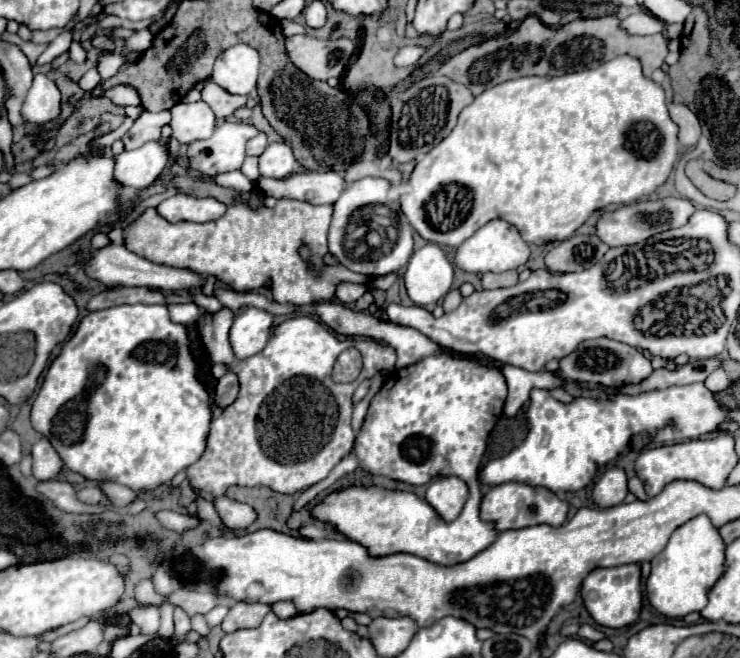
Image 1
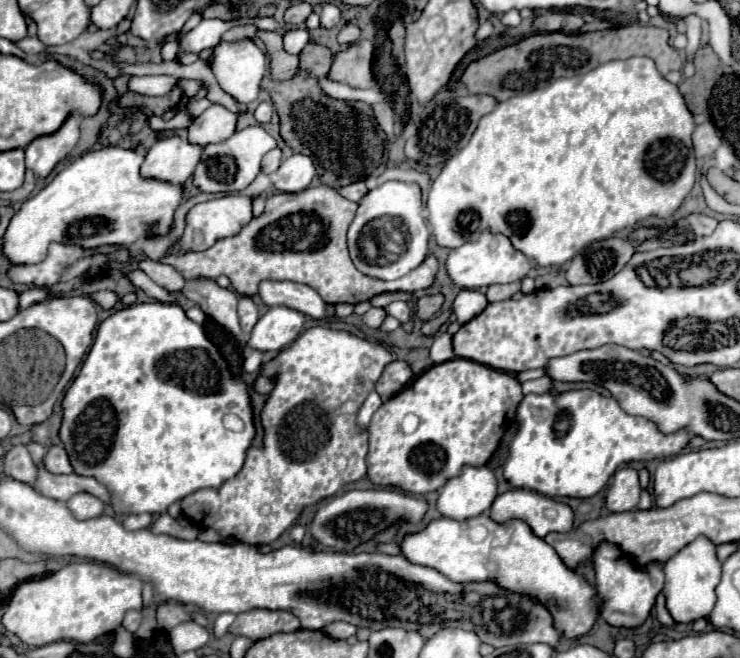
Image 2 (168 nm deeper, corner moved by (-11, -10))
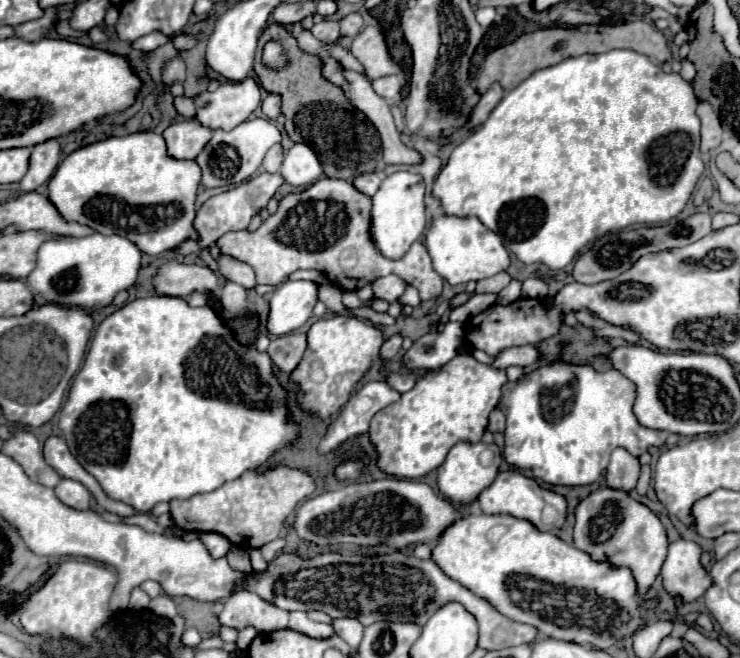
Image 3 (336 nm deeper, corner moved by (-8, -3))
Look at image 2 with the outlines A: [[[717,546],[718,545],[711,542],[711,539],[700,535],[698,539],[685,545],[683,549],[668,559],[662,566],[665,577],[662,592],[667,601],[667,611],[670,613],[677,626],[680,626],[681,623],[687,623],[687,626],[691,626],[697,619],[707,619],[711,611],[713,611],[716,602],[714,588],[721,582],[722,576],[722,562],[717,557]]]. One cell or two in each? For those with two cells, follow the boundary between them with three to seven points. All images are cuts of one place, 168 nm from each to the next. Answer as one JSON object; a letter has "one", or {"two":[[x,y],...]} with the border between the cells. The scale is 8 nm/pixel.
{"A":"one"}

